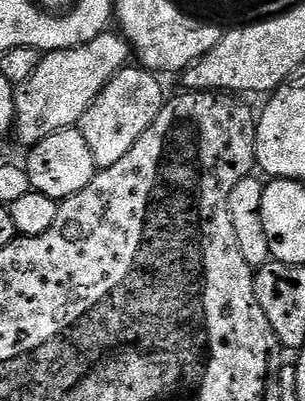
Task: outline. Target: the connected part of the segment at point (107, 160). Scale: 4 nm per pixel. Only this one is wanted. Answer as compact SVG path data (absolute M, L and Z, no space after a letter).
M124 67L109 84L97 95L97 99L85 111L77 128L85 135L85 143L89 143L89 151L93 151L93 159L99 169L113 167L125 155L129 155L129 147L145 135L145 131L157 119L165 104L163 85L158 76L151 70L142 67Z

